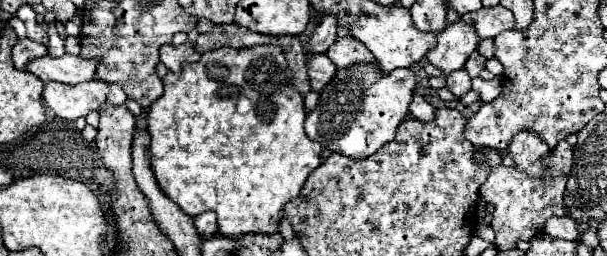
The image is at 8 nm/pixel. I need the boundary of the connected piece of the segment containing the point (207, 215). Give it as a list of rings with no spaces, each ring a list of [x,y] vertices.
[[[204,212],[204,214],[196,216],[194,224],[202,238],[212,238],[214,234],[218,234],[218,224],[216,224],[216,214],[214,212]]]

